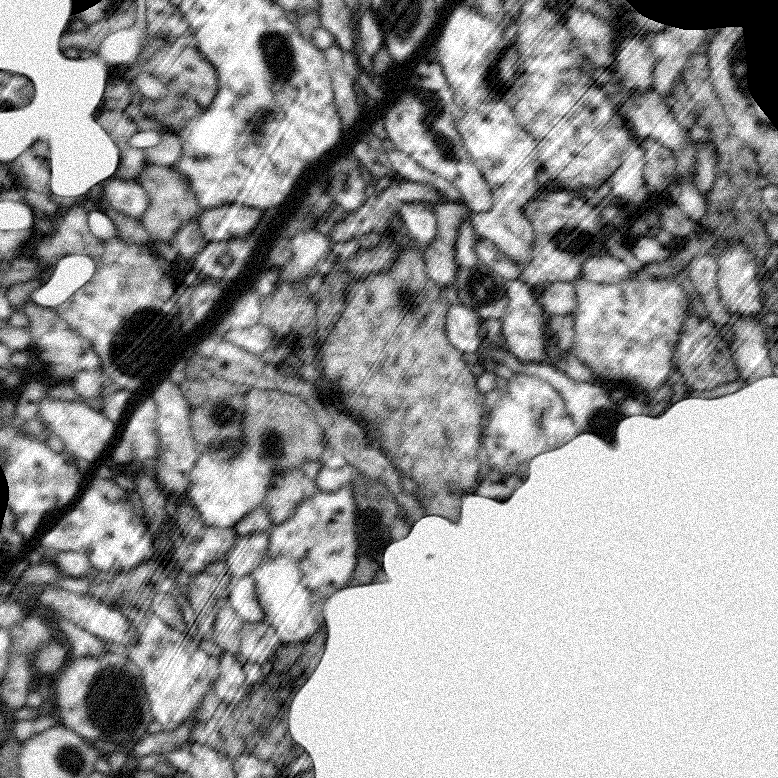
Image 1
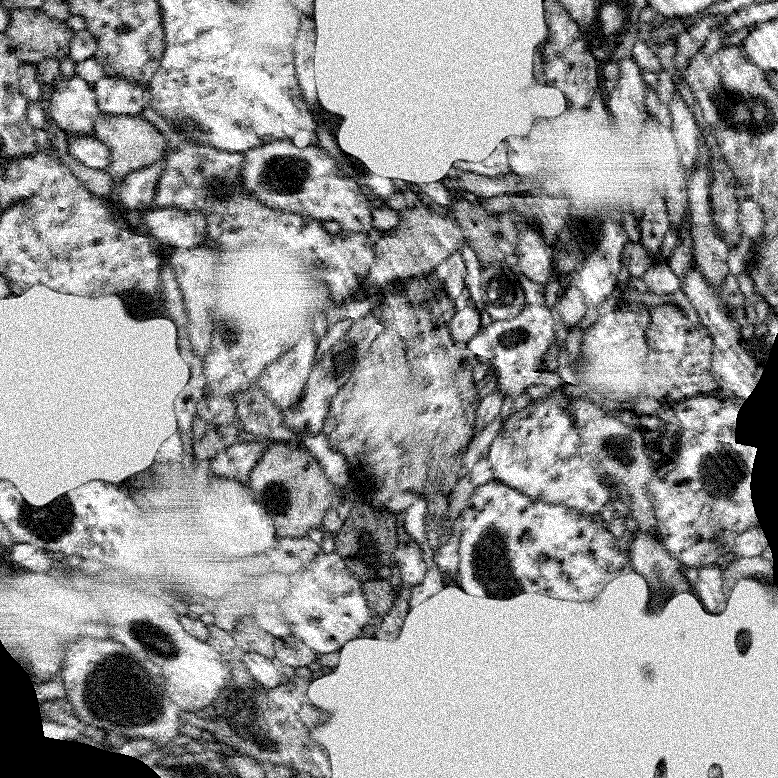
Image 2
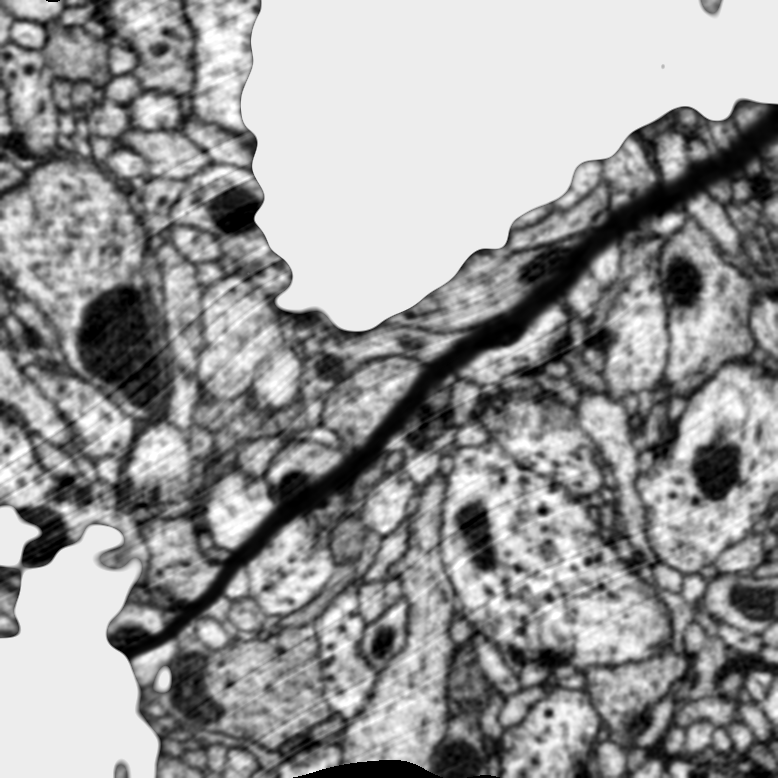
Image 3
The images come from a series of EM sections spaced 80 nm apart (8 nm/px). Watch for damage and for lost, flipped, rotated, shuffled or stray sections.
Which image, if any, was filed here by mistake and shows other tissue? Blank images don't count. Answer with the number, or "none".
none

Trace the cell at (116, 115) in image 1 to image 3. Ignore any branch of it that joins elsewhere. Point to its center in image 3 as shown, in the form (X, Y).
(109, 119)

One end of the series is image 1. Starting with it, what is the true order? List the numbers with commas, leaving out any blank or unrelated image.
1, 2, 3

